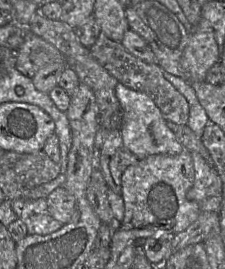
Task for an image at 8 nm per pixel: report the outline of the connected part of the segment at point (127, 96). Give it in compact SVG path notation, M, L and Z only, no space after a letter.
M120 82L116 85L115 94L124 113L120 129L123 143L138 159L154 154L179 155L185 150L149 95L132 90Z

